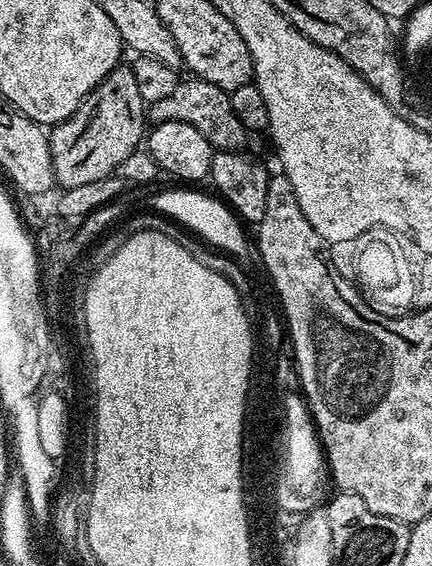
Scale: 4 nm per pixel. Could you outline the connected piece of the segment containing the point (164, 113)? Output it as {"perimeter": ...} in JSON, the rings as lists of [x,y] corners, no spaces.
{"perimeter":[[[199,79],[181,80],[180,85],[174,87],[174,95],[158,99],[147,106],[146,117],[152,125],[161,125],[167,121],[190,123],[190,127],[198,127],[198,131],[202,131],[202,135],[216,151],[235,153],[245,148],[246,130],[232,106],[229,90],[214,87],[214,83]]]}

